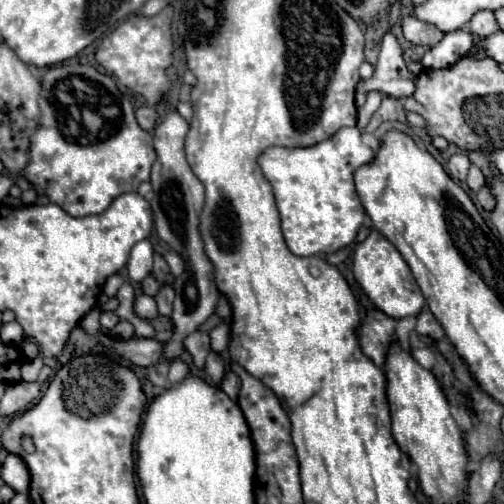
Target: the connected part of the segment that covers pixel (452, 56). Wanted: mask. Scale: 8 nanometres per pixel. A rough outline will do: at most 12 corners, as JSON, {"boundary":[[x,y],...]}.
{"boundary":[[455,30],[429,48],[423,68],[447,68],[471,52],[471,32]]}

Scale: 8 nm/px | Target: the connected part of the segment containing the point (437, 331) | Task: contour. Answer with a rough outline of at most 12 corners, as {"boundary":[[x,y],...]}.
{"boundary":[[427,308],[417,316],[417,332],[435,342],[445,338],[441,324]]}

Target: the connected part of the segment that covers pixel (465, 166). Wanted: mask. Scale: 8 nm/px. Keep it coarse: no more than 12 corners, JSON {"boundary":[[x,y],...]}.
{"boundary":[[465,154],[449,158],[449,176],[465,180],[471,162]]}

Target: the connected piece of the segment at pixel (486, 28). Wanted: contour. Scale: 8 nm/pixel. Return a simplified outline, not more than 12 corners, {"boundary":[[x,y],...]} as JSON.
{"boundary":[[479,10],[469,30],[473,34],[491,34],[497,30],[491,10]]}

